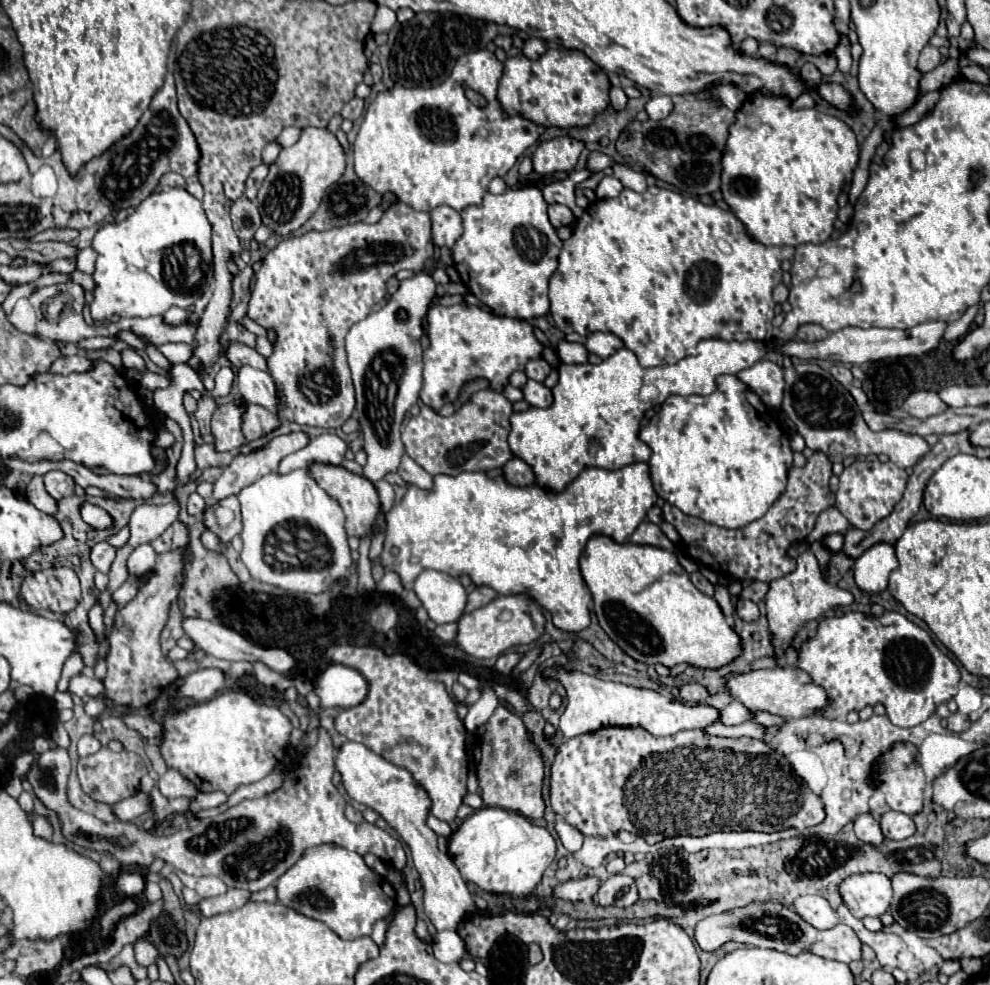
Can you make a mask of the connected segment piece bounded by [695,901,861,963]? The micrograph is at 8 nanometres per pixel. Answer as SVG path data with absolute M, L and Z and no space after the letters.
M773 901L751 903L747 907L737 907L737 909L701 919L695 925L695 941L703 951L717 951L725 943L737 941L737 943L775 949L775 951L785 951L789 955L799 955L803 951L809 951L819 957L825 957L831 961L841 961L841 963L851 963L851 961L861 959L861 941L853 933L853 929L847 929L847 925L839 923L833 929L819 931L813 925L809 925L807 921L803 921L787 905L773 903Z

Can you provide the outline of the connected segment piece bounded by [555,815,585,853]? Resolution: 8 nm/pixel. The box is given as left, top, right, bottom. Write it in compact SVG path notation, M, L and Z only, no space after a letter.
M555 815L555 831L557 831L557 835L567 851L573 853L573 851L581 849L585 837L575 827L567 825L567 821L563 821L563 817L559 817L559 815Z

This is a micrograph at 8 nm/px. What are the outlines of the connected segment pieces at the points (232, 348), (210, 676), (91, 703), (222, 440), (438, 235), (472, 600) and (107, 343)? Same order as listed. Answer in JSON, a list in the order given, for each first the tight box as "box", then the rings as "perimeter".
[{"box":[225,343,267,371],"perimeter":[[[229,343],[225,357],[229,359],[229,363],[233,367],[241,367],[241,365],[251,365],[255,369],[267,371],[267,361],[263,355],[259,355],[253,347],[247,347],[243,343]]]},{"box":[177,669,227,701],"perimeter":[[[197,669],[185,677],[185,685],[179,687],[177,697],[191,697],[195,701],[207,701],[221,689],[225,689],[227,677],[221,669]]]},{"box":[85,697,105,717],"perimeter":[[[93,697],[93,699],[89,699],[89,701],[85,703],[85,713],[87,713],[89,717],[99,717],[103,711],[105,711],[105,701],[99,699],[99,697]]]},{"box":[211,403,245,451],"perimeter":[[[233,403],[217,405],[211,429],[215,435],[217,451],[231,451],[245,443],[245,437],[239,429],[239,409],[235,409]]]},{"box":[431,205,463,247],"perimeter":[[[447,205],[435,207],[431,211],[431,223],[433,223],[433,243],[439,247],[453,247],[453,243],[463,233],[461,215]]]},{"box":[465,587,497,613],"perimeter":[[[477,587],[475,591],[469,593],[467,597],[467,605],[465,605],[465,613],[471,613],[483,605],[487,605],[489,601],[493,601],[497,597],[497,593],[493,589],[487,589],[487,587]]]},{"box":[77,337,117,349],"perimeter":[[[93,337],[77,343],[79,349],[101,349],[101,347],[113,347],[117,337]]]}]

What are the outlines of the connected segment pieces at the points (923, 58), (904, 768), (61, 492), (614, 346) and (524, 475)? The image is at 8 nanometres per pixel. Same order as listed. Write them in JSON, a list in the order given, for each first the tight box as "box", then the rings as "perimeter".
[{"box":[919,45,941,73],"perimeter":[[[927,45],[923,51],[921,51],[921,55],[919,55],[919,71],[921,73],[929,73],[931,69],[935,69],[935,65],[939,65],[941,63],[941,53],[939,53],[939,49],[937,47],[931,47],[931,45]]]},{"box":[869,743,925,815],"perimeter":[[[893,743],[893,747],[885,753],[881,753],[875,759],[875,765],[871,769],[871,781],[869,785],[885,795],[887,805],[893,811],[901,811],[907,815],[915,815],[923,809],[923,791],[925,791],[925,773],[921,765],[917,763],[917,747],[911,743]]]},{"box":[45,471,75,499],"perimeter":[[[51,471],[51,473],[47,473],[45,477],[45,489],[47,489],[47,493],[53,497],[53,499],[63,499],[63,497],[69,497],[69,495],[73,495],[73,489],[75,489],[75,481],[69,477],[69,475],[65,475],[63,471]]]},{"box":[585,333,623,359],"perimeter":[[[591,333],[587,337],[585,347],[589,353],[595,353],[601,359],[607,359],[611,353],[615,353],[617,349],[623,347],[623,341],[613,333]]]},{"box":[503,457,535,487],"perimeter":[[[517,457],[509,459],[503,465],[503,477],[509,485],[519,485],[519,487],[533,485],[533,481],[535,481],[535,475],[531,473],[531,467],[525,461],[519,461]]]}]

